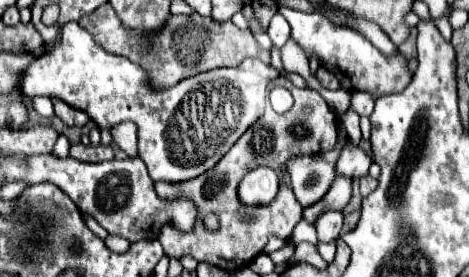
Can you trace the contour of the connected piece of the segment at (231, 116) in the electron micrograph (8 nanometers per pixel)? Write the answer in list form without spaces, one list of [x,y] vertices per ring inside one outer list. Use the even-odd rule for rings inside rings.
[[[72,21],[62,27],[62,45],[50,53],[44,53],[40,59],[34,59],[20,73],[18,87],[24,97],[46,95],[46,97],[64,99],[68,105],[84,111],[100,129],[112,129],[122,121],[134,121],[138,125],[138,153],[148,167],[148,175],[154,181],[176,183],[202,175],[230,151],[230,147],[244,135],[244,131],[264,115],[266,87],[270,81],[282,75],[284,75],[282,71],[262,63],[260,59],[244,59],[236,67],[216,67],[212,71],[204,71],[200,75],[182,79],[180,83],[176,83],[176,87],[156,91],[152,89],[148,71],[144,67],[132,63],[122,55],[104,51],[94,43],[92,35],[86,29],[82,29],[78,23]],[[182,107],[184,107],[182,115],[176,117],[176,111]],[[198,109],[200,109],[200,129],[190,121],[190,117],[194,117],[192,113],[198,113]]]

